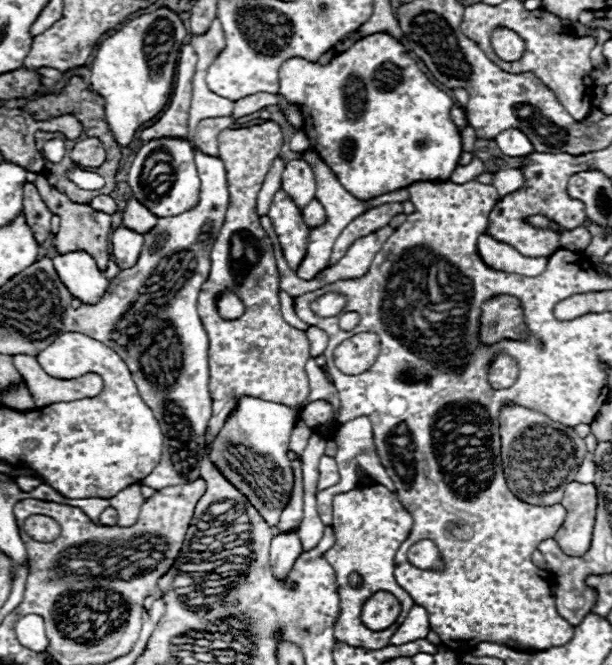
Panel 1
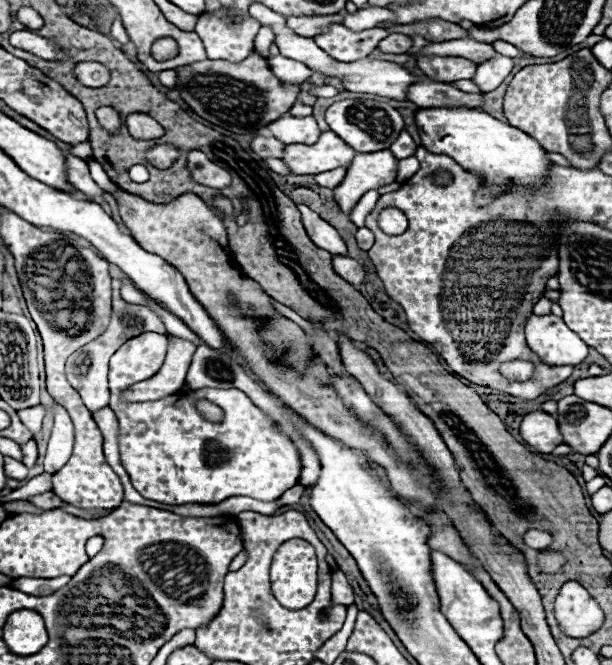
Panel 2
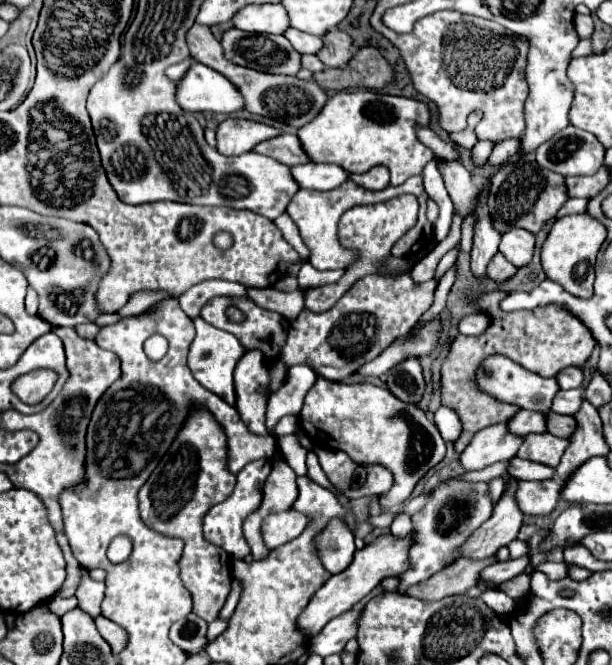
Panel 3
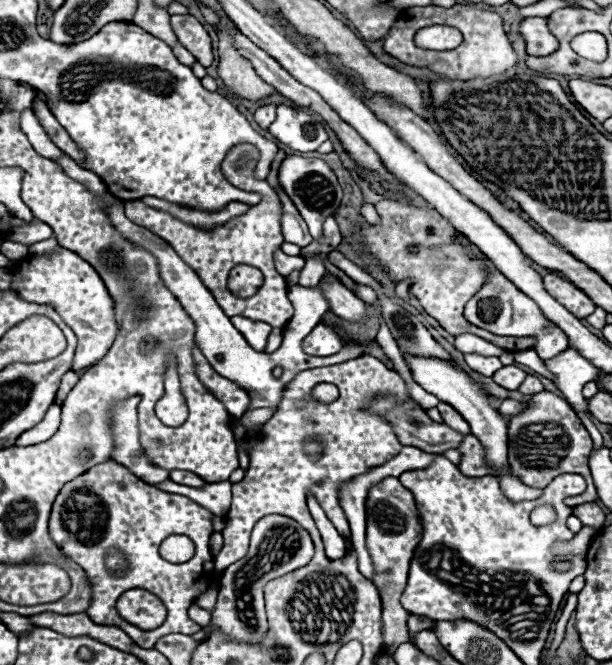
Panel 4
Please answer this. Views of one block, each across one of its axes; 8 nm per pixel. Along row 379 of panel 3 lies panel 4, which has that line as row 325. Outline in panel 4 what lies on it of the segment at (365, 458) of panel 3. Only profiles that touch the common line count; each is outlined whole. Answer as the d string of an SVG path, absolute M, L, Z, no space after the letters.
M322 322L302 340L302 350L310 356L332 356L340 348L342 348L342 338L338 336L338 332Z

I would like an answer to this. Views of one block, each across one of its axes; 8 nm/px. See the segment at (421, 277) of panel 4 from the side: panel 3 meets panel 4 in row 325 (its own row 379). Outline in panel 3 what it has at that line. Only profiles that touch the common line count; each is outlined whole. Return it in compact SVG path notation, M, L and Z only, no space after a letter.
M494 290L482 292L480 298L470 298L470 302L474 302L474 308L488 314L490 326L478 336L458 336L450 344L448 356L444 358L440 368L440 402L442 406L456 410L462 422L462 434L454 442L454 450L458 454L468 446L468 442L478 430L506 422L512 414L518 412L518 408L510 404L500 404L476 388L474 372L486 356L504 354L510 360L522 364L526 370L550 378L566 366L582 366L590 358L592 348L596 346L596 340L592 338L588 328L562 306L552 304L532 312L502 312L498 308L498 302L504 298L504 294L506 292L502 290Z

